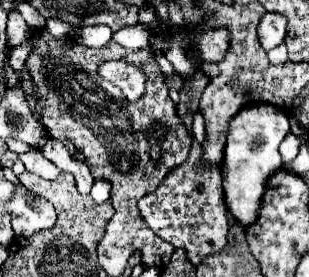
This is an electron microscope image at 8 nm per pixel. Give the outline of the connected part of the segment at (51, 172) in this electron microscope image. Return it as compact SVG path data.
M41 152L21 154L19 160L25 164L27 172L33 172L33 174L37 174L41 178L47 178L47 180L55 180L61 174L61 170L53 162L49 162Z

